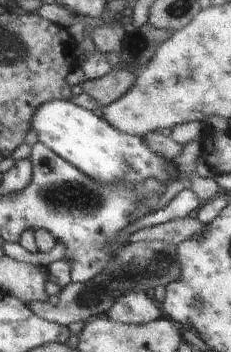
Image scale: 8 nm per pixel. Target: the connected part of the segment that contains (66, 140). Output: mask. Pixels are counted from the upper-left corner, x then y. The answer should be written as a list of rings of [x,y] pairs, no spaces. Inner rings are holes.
[[[48,101],[41,104],[30,121],[37,142],[50,148],[79,171],[96,180],[113,185],[137,185],[145,178],[154,177],[160,182],[169,179],[170,160],[154,154],[143,141],[144,137],[117,131],[102,117],[95,116],[70,101]]]

